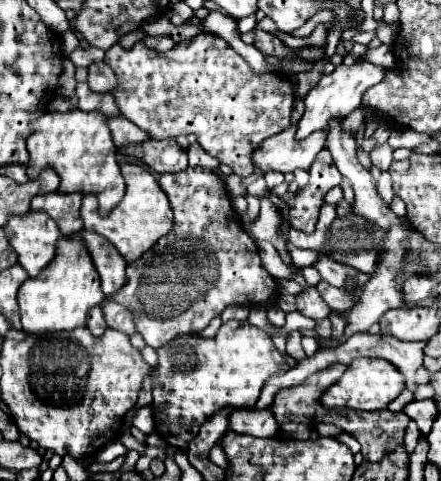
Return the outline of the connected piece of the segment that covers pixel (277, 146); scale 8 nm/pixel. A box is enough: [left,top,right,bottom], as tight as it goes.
[252,100,326,172]

